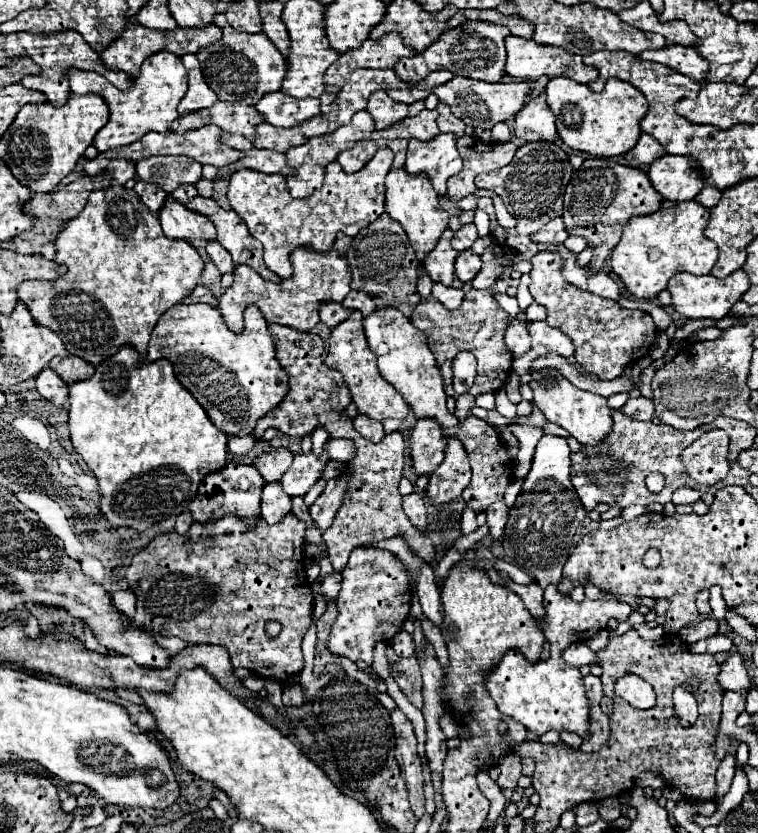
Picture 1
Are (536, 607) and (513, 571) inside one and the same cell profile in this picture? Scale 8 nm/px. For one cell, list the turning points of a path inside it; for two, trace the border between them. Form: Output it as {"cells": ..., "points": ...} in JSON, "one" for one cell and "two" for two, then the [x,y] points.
{"cells":"two","points":[[510,580],[513,580],[515,583],[521,585],[532,585],[536,582]]}

